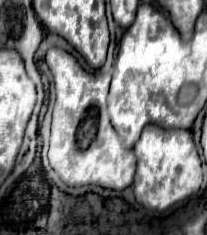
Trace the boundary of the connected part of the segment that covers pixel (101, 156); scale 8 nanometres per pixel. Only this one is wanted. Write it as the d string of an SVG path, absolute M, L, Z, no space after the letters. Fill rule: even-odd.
M51 48L45 62L49 64L55 80L55 108L49 144L51 168L61 176L67 186L101 186L107 190L125 190L133 184L136 157L133 148L125 148L109 114L109 74L89 74L79 62L61 48Z

